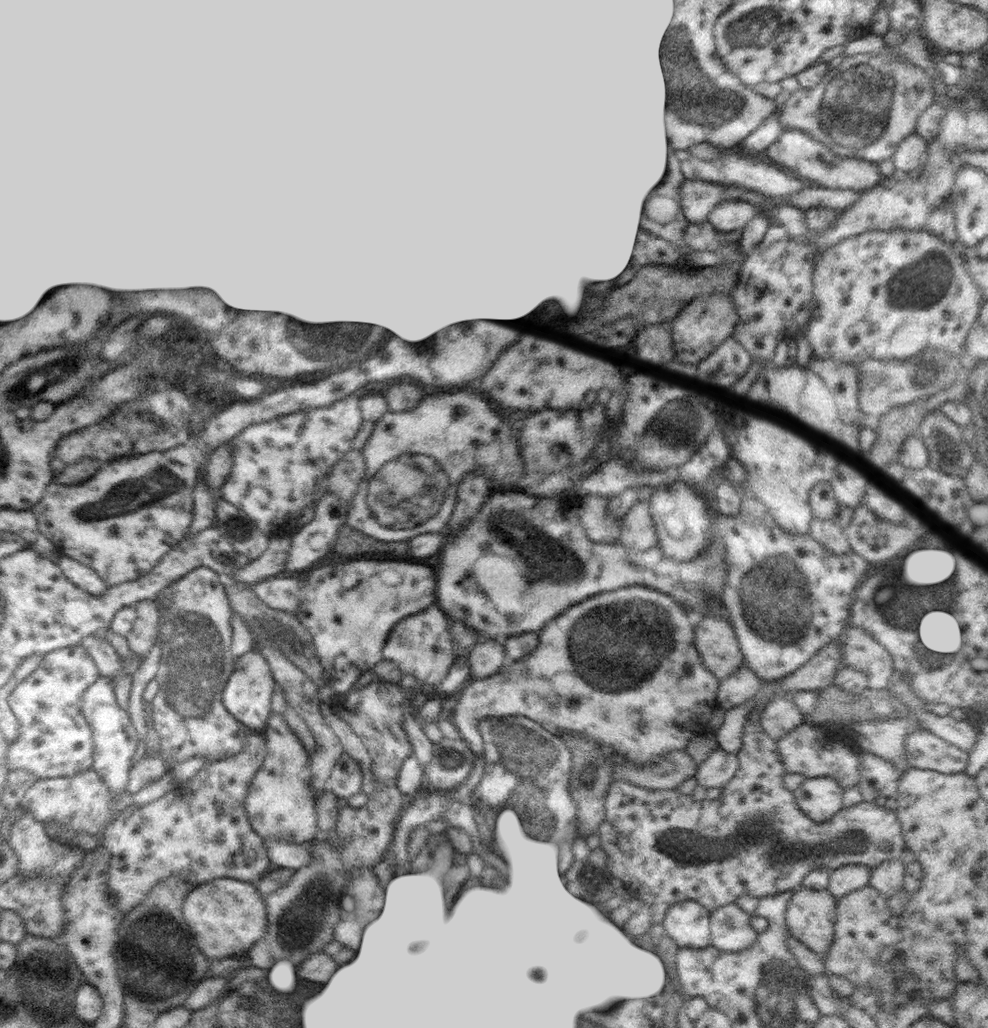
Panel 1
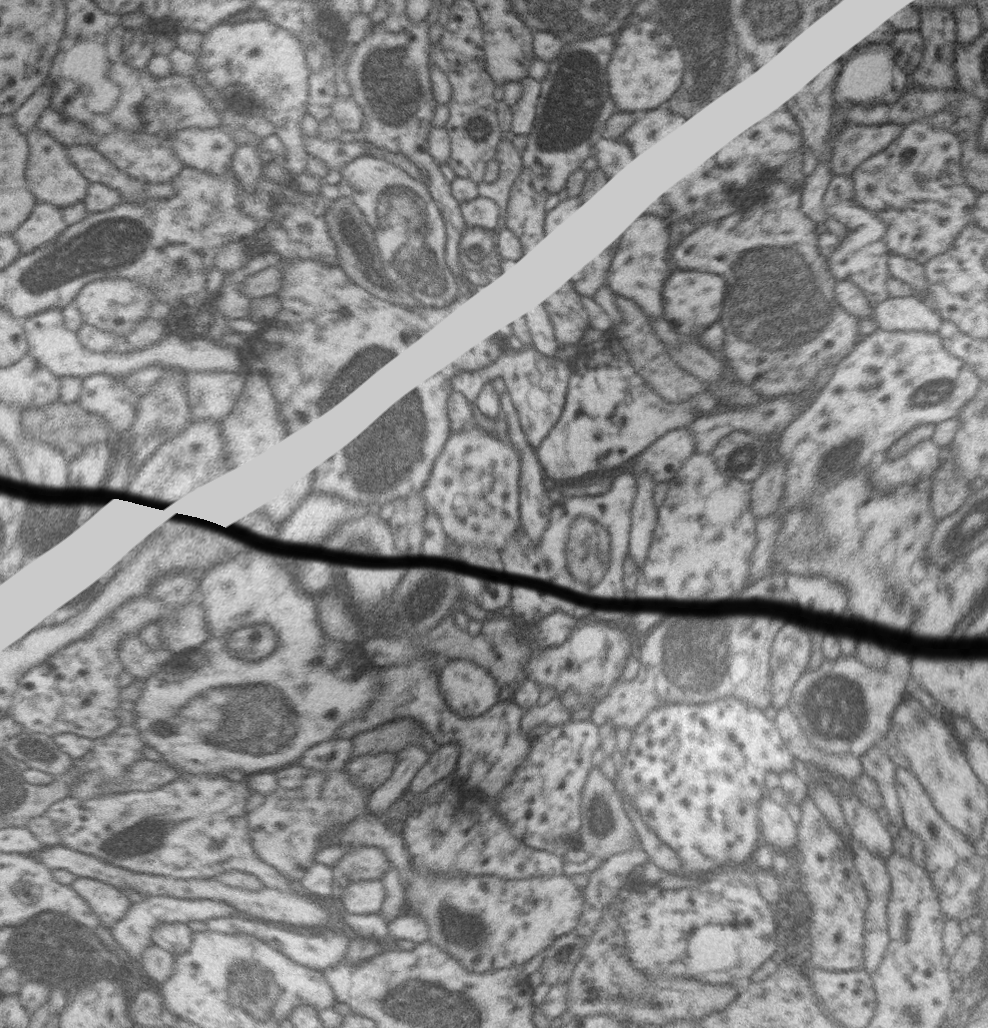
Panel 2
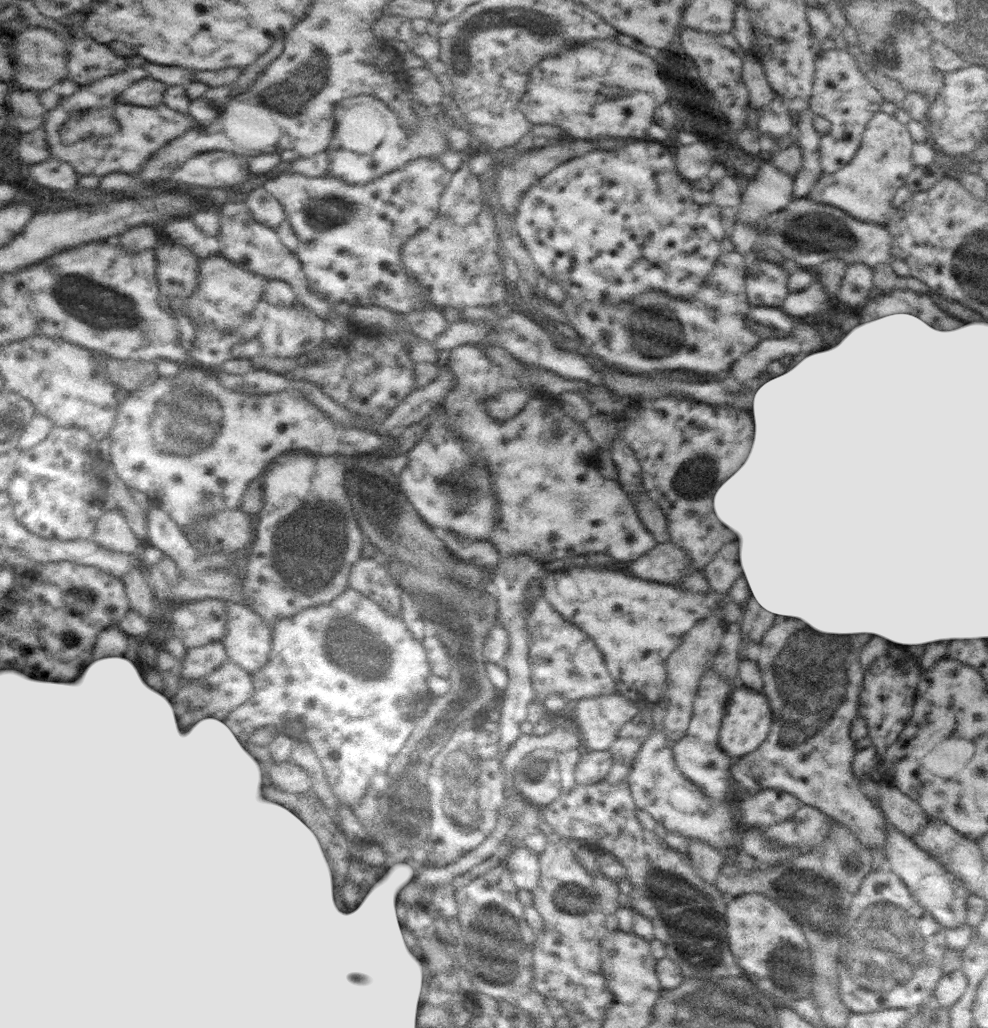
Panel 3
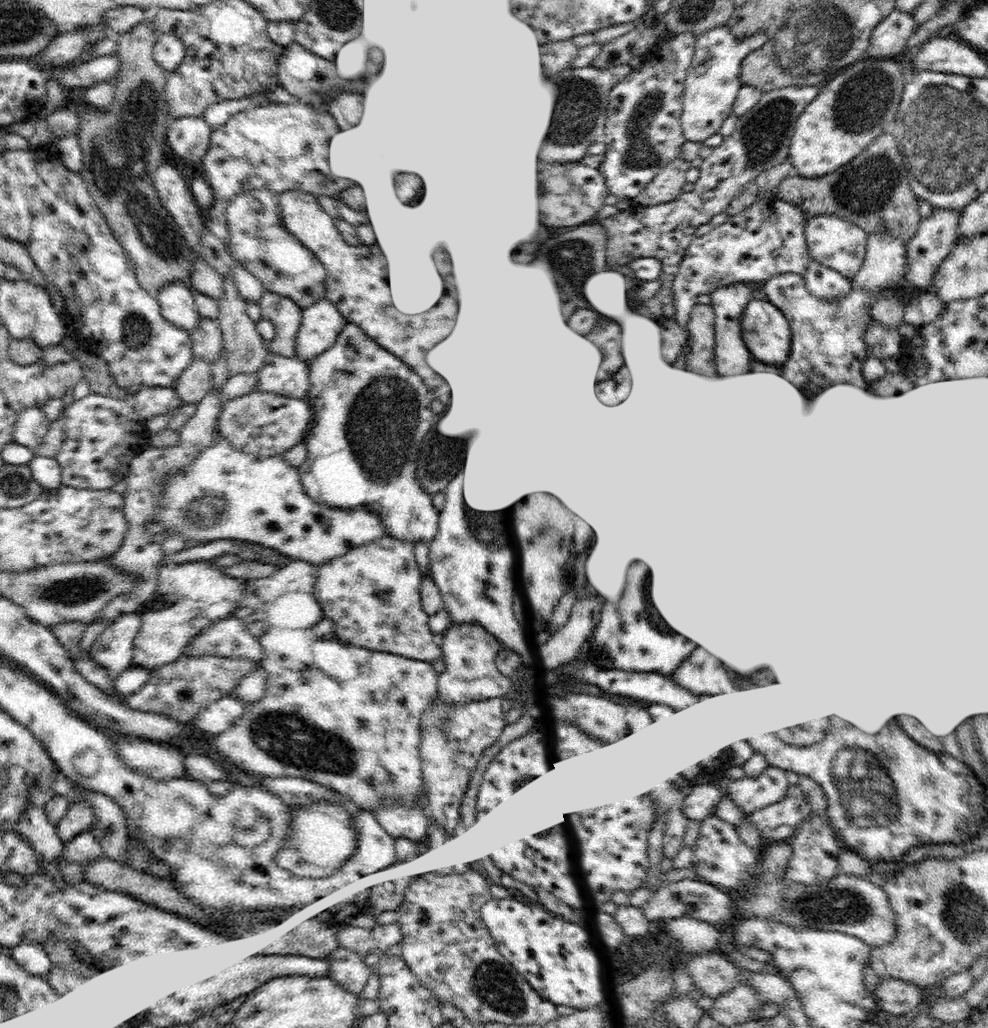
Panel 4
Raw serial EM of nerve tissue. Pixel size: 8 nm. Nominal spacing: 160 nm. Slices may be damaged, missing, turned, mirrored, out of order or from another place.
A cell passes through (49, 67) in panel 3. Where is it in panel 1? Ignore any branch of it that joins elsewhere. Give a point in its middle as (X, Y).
(951, 27)

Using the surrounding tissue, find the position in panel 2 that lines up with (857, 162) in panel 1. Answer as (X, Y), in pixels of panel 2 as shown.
(231, 937)

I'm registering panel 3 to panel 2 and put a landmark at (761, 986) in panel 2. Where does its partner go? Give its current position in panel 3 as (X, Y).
(622, 25)

